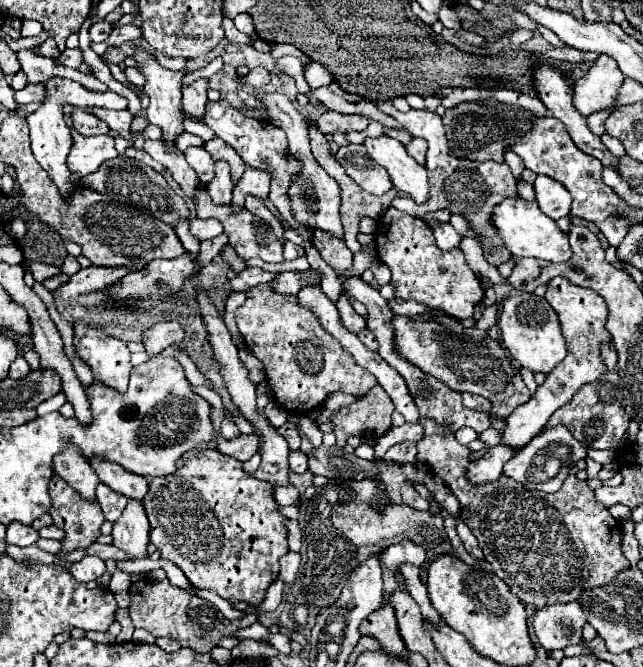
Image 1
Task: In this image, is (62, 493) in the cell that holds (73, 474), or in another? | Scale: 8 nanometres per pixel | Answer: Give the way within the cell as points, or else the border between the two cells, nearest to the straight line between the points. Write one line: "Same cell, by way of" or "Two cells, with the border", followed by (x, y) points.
Two cells, with the border (55, 473), (72, 486), (82, 498), (85, 498), (85, 501), (96, 499)

